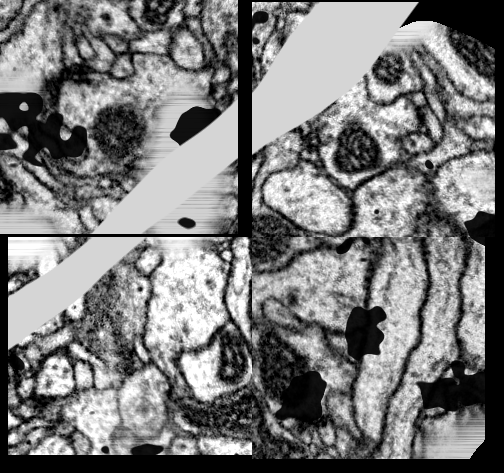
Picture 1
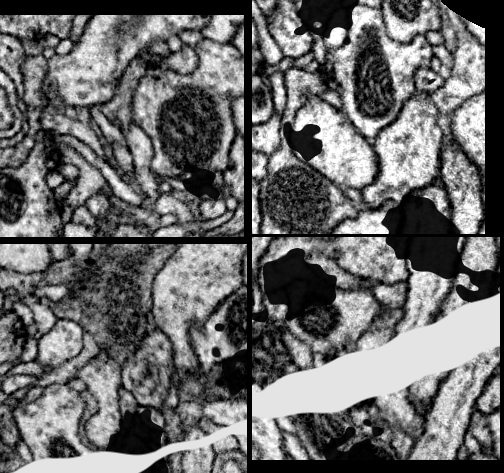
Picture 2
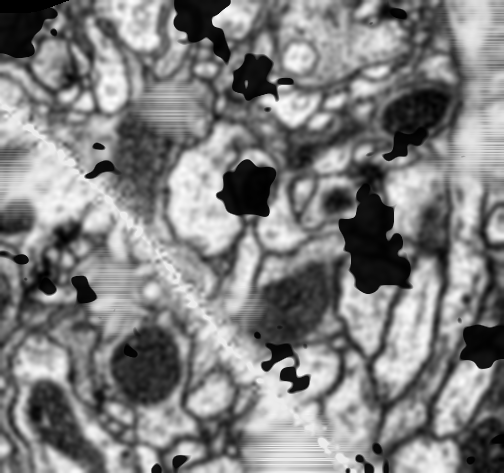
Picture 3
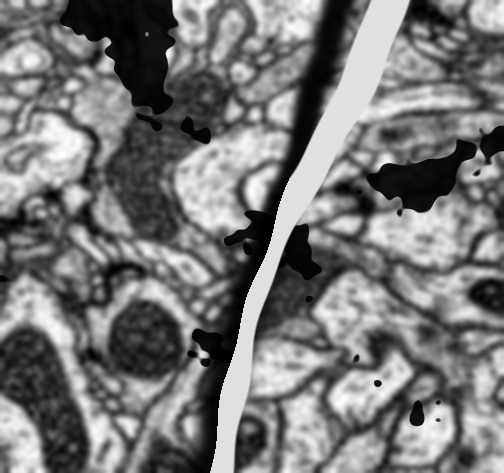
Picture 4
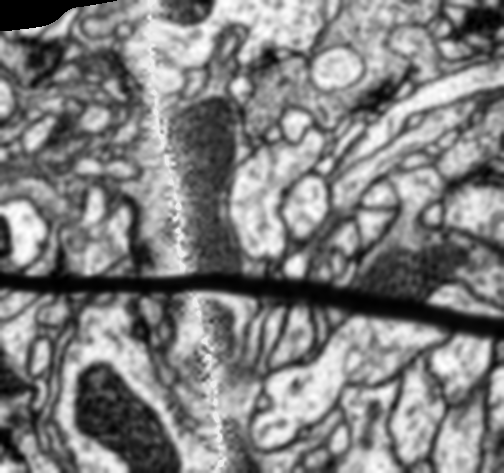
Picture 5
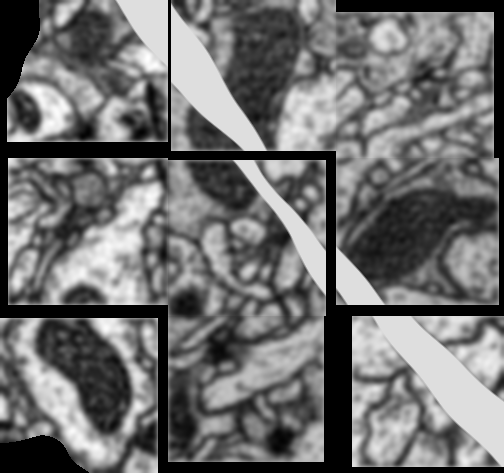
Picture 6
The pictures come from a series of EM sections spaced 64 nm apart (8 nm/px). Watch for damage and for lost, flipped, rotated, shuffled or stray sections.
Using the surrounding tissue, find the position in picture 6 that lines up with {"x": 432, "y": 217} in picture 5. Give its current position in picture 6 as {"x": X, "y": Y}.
{"x": 465, "y": 168}

